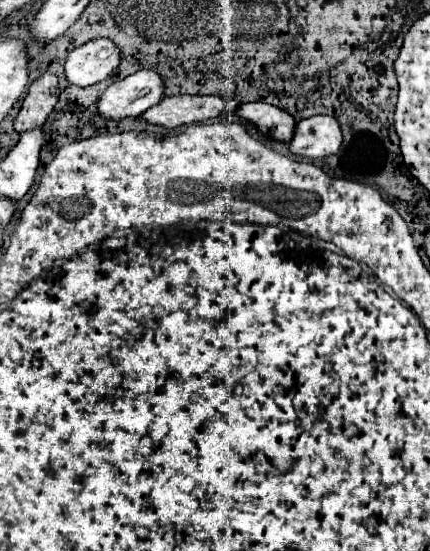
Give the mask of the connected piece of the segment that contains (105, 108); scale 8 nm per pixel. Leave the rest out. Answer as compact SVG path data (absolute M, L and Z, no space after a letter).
M141 69L123 81L111 83L99 99L99 115L107 119L139 117L165 97L165 81L153 69Z

